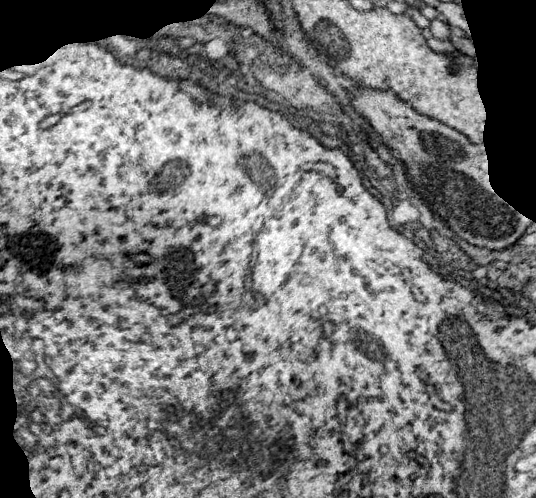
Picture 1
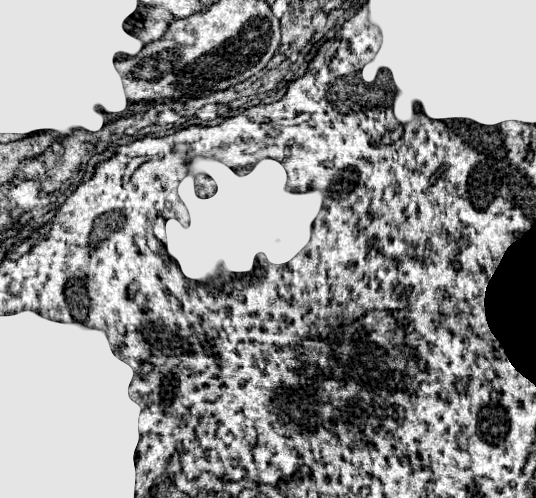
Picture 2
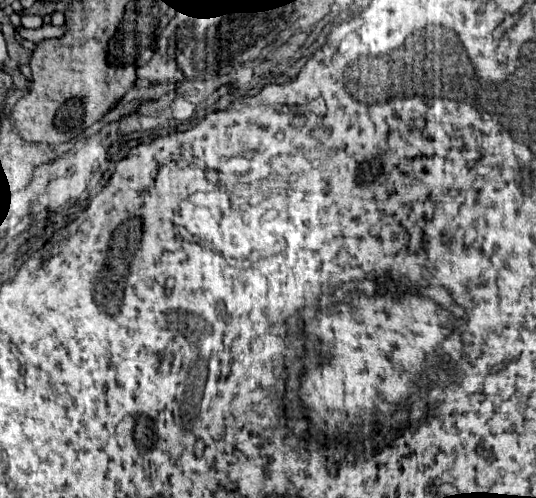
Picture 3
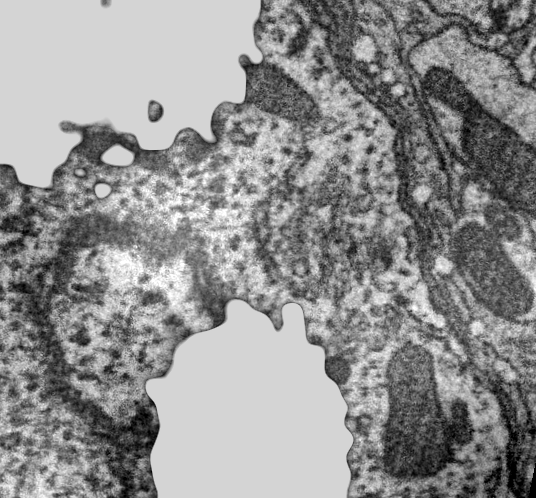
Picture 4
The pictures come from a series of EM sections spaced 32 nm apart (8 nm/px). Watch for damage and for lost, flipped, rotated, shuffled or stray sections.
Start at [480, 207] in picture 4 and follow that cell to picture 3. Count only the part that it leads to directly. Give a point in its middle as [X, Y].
[212, 33]

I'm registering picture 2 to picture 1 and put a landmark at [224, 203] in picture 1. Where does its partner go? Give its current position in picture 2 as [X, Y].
[121, 267]

